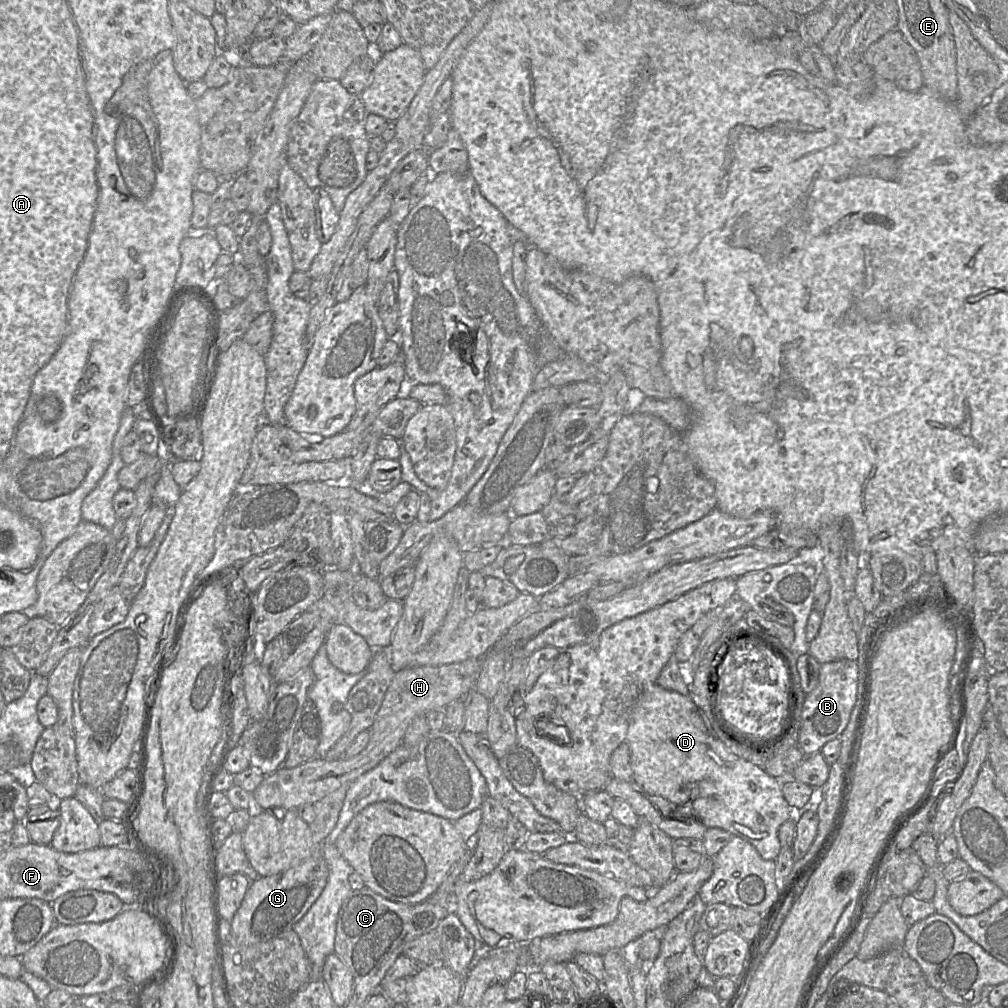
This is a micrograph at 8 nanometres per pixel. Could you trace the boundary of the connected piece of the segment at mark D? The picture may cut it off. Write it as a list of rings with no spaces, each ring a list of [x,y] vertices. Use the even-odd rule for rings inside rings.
[[[658,684],[648,686],[641,694],[630,712],[629,726],[625,742],[630,749],[630,762],[633,771],[634,781],[640,785],[647,793],[660,796],[668,801],[688,809],[707,828],[720,828],[733,836],[749,842],[755,847],[759,855],[764,860],[775,860],[780,852],[780,841],[778,838],[779,827],[793,816],[793,810],[786,802],[782,793],[782,782],[770,776],[764,768],[760,768],[730,752],[724,743],[715,735],[709,720],[701,713],[689,696],[684,696],[678,692],[666,690]]]

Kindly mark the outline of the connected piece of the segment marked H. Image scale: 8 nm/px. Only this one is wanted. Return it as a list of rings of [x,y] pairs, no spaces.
[[[470,658],[441,666],[406,667],[396,671],[369,730],[370,740],[363,751],[352,758],[327,760],[314,757],[294,768],[281,766],[277,771],[266,775],[252,792],[255,808],[264,811],[274,808],[290,810],[305,804],[314,805],[341,786],[350,785],[401,745],[409,724],[416,716],[427,714],[431,710],[444,709],[451,702],[463,699],[474,688],[481,667],[482,658]]]

